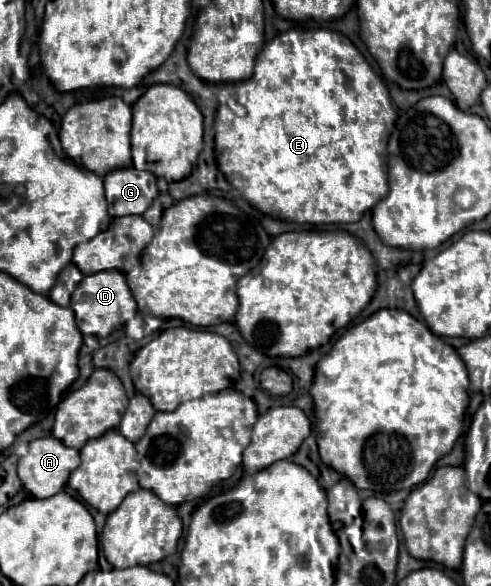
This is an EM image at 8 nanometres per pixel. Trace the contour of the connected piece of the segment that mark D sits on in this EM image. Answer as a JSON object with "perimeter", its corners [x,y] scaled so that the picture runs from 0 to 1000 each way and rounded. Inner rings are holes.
{"perimeter":[[[208,462],[208,466],[179,469],[163,480],[159,493],[147,500],[143,527],[151,531],[155,555],[171,572],[216,575],[277,538],[277,514],[244,462]]]}

